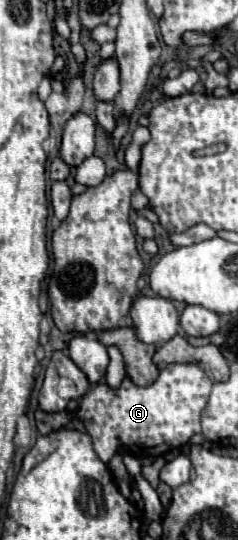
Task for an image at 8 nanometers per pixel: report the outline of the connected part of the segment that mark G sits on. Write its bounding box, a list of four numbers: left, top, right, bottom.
[77,364,213,462]

